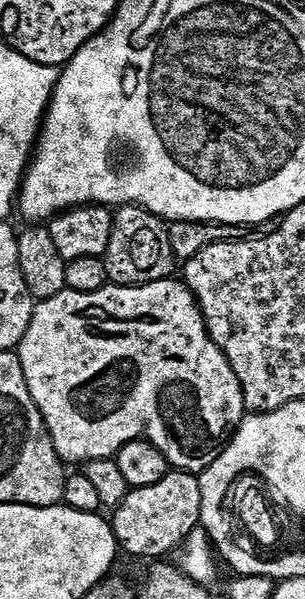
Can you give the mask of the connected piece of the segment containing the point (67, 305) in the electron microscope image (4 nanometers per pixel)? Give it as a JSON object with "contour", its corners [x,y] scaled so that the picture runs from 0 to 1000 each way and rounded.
{"contour":[[[577,464],[430,477],[357,472],[354,479],[305,487],[213,484],[177,497],[134,501],[105,526],[98,551],[85,551],[85,564],[72,564],[59,593],[72,604],[72,618],[85,624],[85,644],[98,651],[98,664],[111,664],[151,705],[157,723],[177,738],[177,751],[223,778],[236,775],[272,778],[302,768],[364,768],[403,741],[423,741],[430,735],[479,733],[505,745],[518,745],[531,758],[544,758],[551,773],[567,783],[652,791],[672,788],[731,758],[761,723],[787,713],[807,693],[780,624],[767,624],[741,591],[728,591],[721,579],[689,564],[643,492],[616,482],[613,474]]]}

